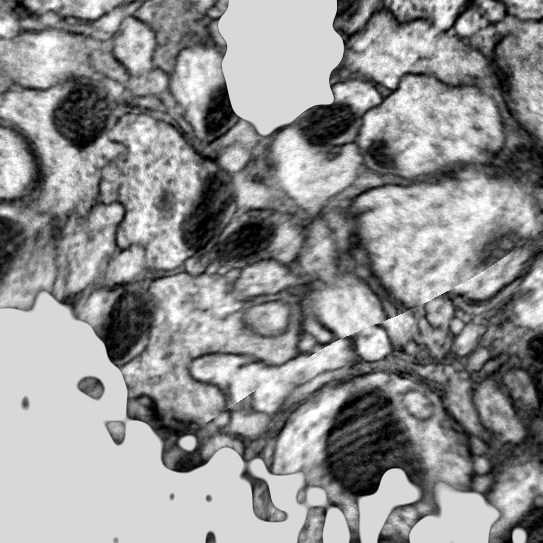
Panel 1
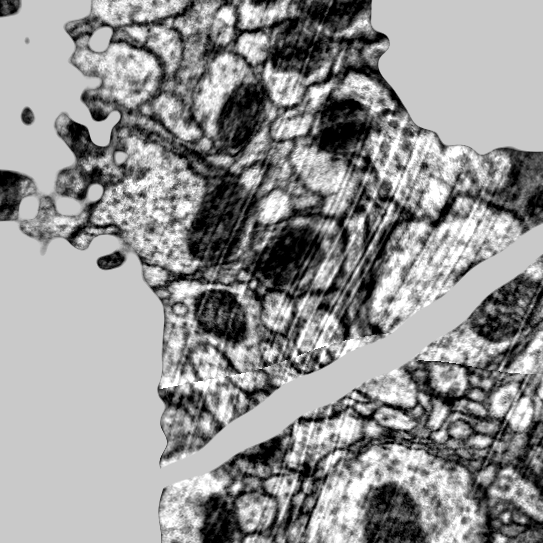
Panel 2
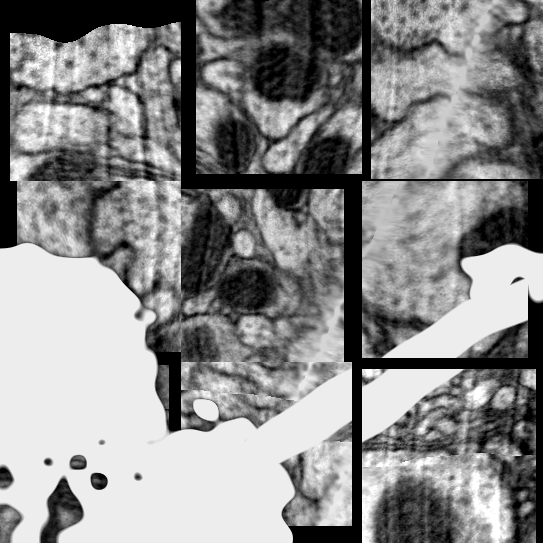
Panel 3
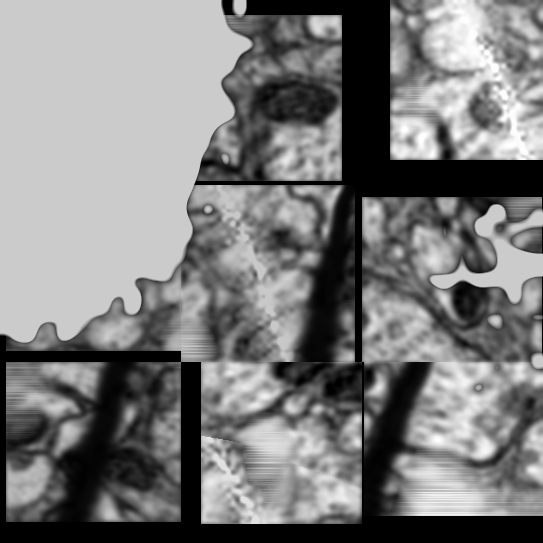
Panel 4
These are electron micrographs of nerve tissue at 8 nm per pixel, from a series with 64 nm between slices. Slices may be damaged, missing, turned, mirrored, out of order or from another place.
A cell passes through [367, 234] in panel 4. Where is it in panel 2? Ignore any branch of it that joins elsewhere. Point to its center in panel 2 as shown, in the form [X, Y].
[168, 45]

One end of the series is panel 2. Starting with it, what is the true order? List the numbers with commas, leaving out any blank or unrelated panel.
2, 3, 1, 4

